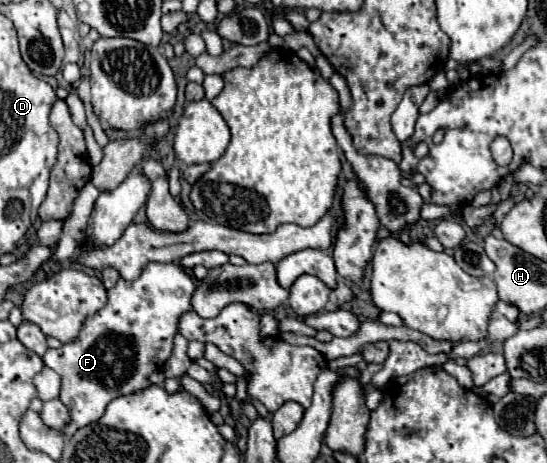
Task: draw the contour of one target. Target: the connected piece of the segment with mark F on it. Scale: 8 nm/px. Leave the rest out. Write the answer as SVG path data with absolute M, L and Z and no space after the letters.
M149 263L135 281L119 279L115 287L107 291L105 307L83 323L83 329L79 331L79 337L75 341L63 345L61 349L47 349L47 353L43 355L43 363L63 377L59 399L71 411L71 425L63 429L67 435L73 435L73 431L77 431L79 427L95 423L105 413L109 401L121 395L139 393L151 385L151 373L159 371L173 353L173 339L179 333L179 317L193 309L193 291L195 283L179 263Z

